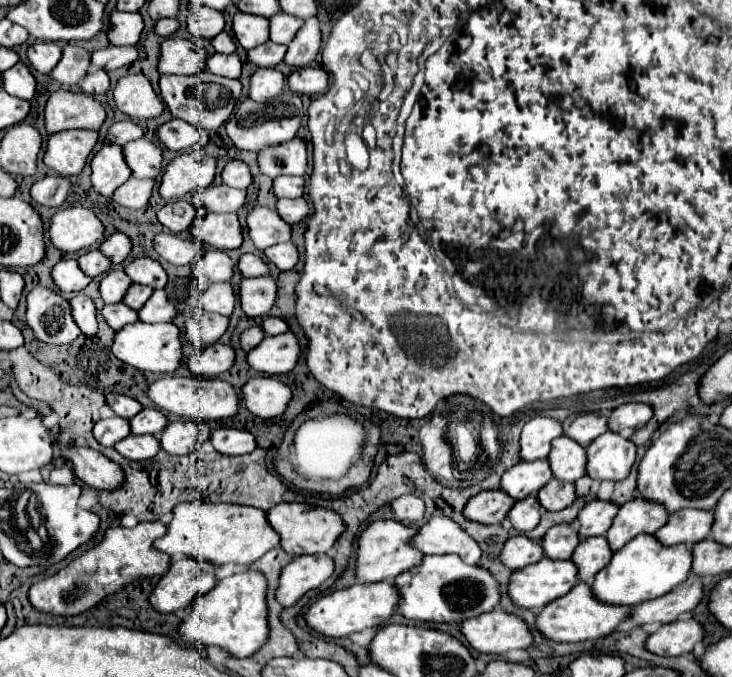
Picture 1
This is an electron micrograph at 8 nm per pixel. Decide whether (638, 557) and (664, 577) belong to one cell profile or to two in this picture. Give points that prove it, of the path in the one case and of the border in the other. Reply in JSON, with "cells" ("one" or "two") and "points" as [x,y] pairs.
{"cells":"one","points":[[651,570]]}

